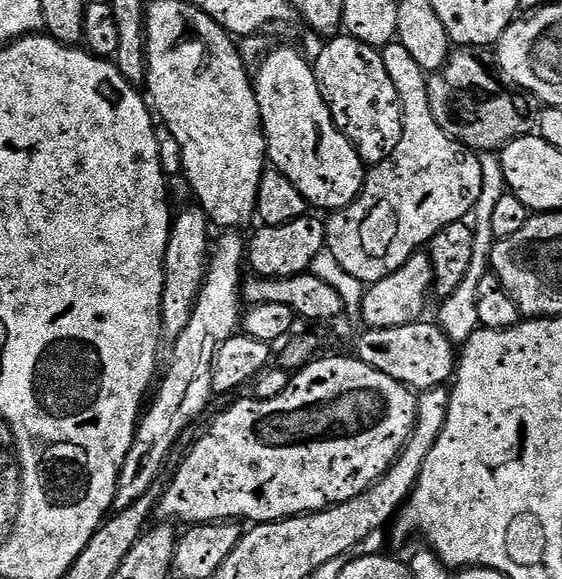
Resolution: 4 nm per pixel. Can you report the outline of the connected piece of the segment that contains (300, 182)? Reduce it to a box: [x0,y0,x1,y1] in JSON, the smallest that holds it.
[252,47,367,213]

